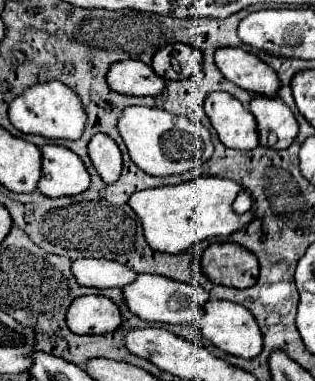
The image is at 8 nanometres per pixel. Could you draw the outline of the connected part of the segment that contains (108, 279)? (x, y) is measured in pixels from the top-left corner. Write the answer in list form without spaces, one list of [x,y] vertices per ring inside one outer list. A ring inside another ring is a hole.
[[[76,259],[70,267],[74,279],[84,287],[108,289],[108,287],[126,287],[136,279],[136,273],[128,267],[108,261],[108,259]]]

